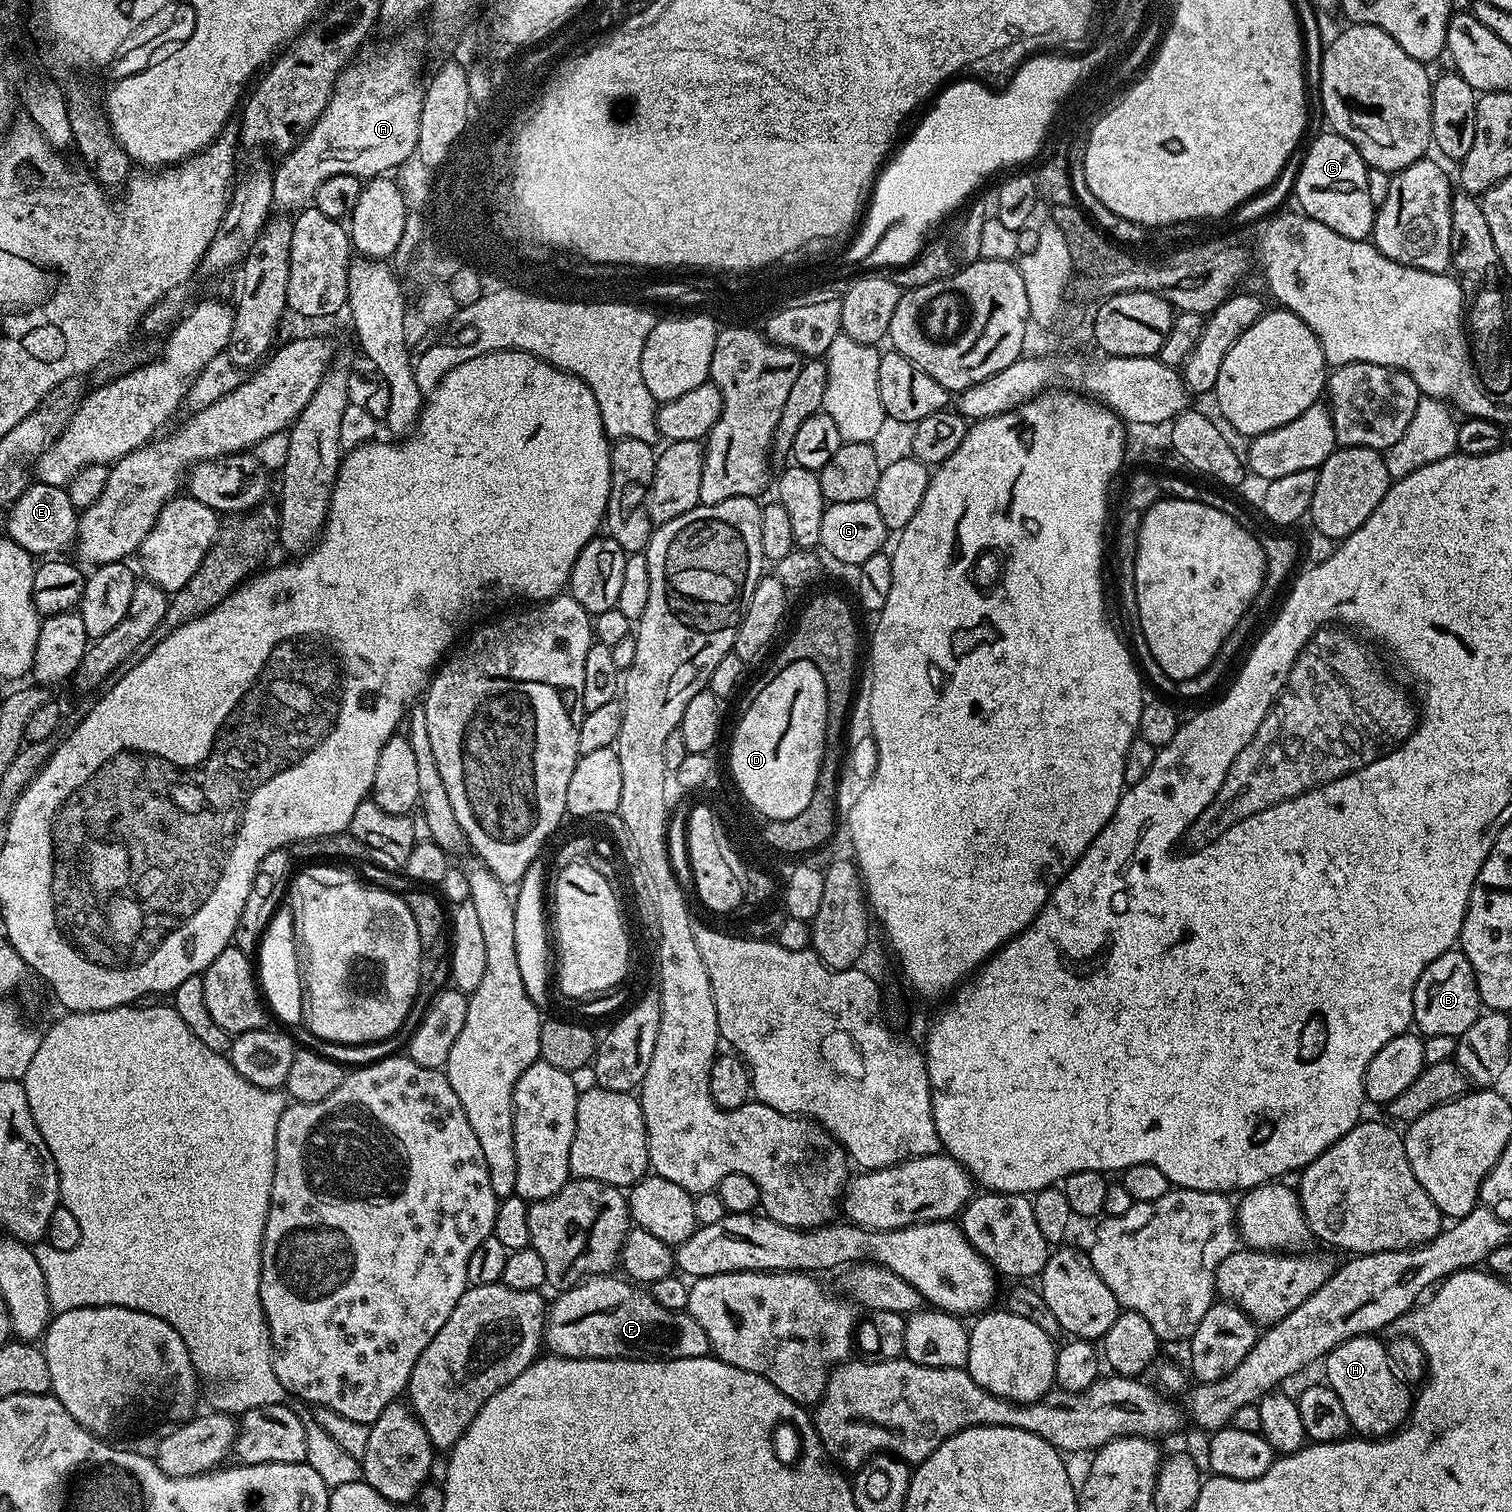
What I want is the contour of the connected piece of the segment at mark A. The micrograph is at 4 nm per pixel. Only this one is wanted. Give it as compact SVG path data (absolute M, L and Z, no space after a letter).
M396 40L384 56L359 60L340 69L326 110L322 110L314 126L281 159L284 161L275 165L272 208L277 213L296 214L309 207L315 201L318 186L326 178L338 174L375 178L391 173L400 163L416 155L418 122L424 101L422 80L416 77L419 50L408 40Z

